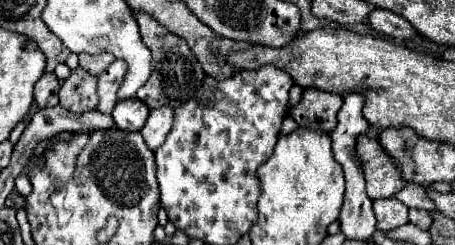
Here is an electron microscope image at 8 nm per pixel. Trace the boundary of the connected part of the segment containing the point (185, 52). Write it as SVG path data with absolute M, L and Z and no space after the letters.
M137 16L137 24L141 28L141 38L143 44L151 50L153 58L151 58L151 76L149 80L137 90L137 98L147 104L147 108L179 108L181 104L185 104L185 100L189 100L189 96L193 96L197 92L197 88L201 88L203 84L203 68L197 62L197 58L193 56L193 52L189 50L189 46L185 44L185 40L171 36L171 32L165 32L165 28L161 28L155 20L149 20L149 16Z

